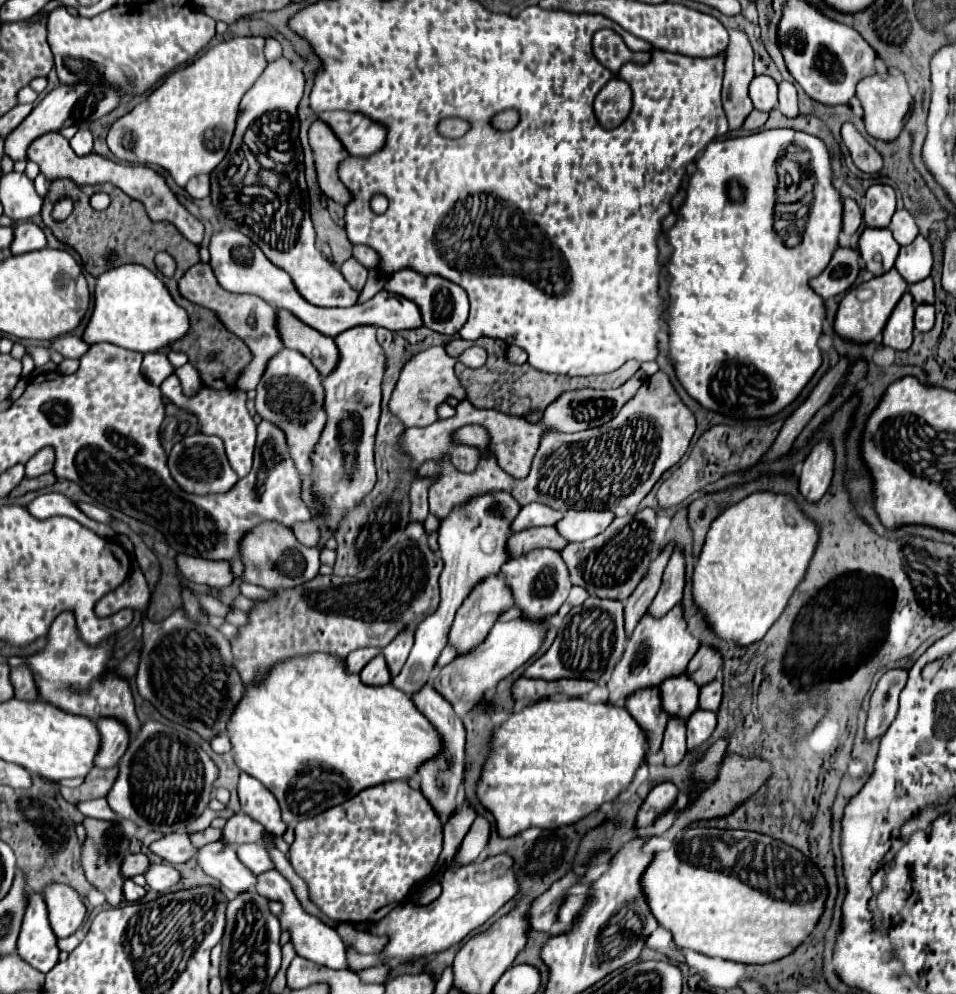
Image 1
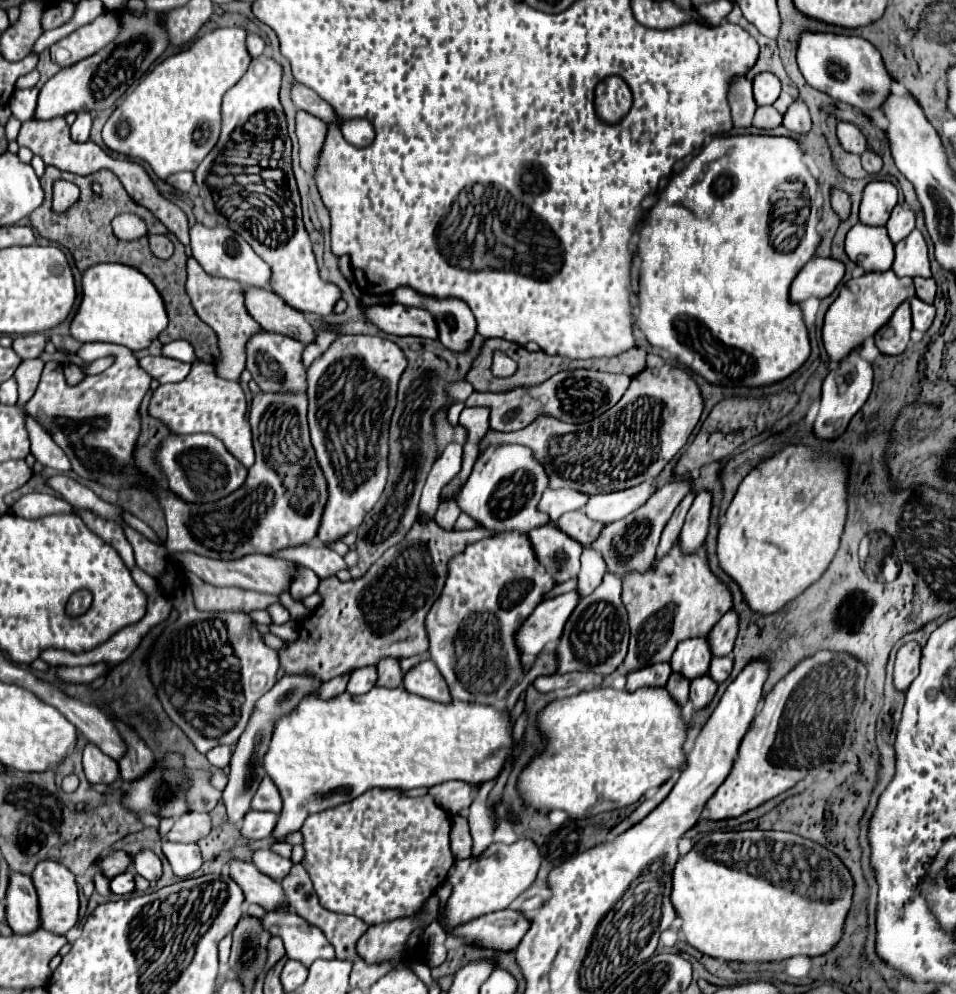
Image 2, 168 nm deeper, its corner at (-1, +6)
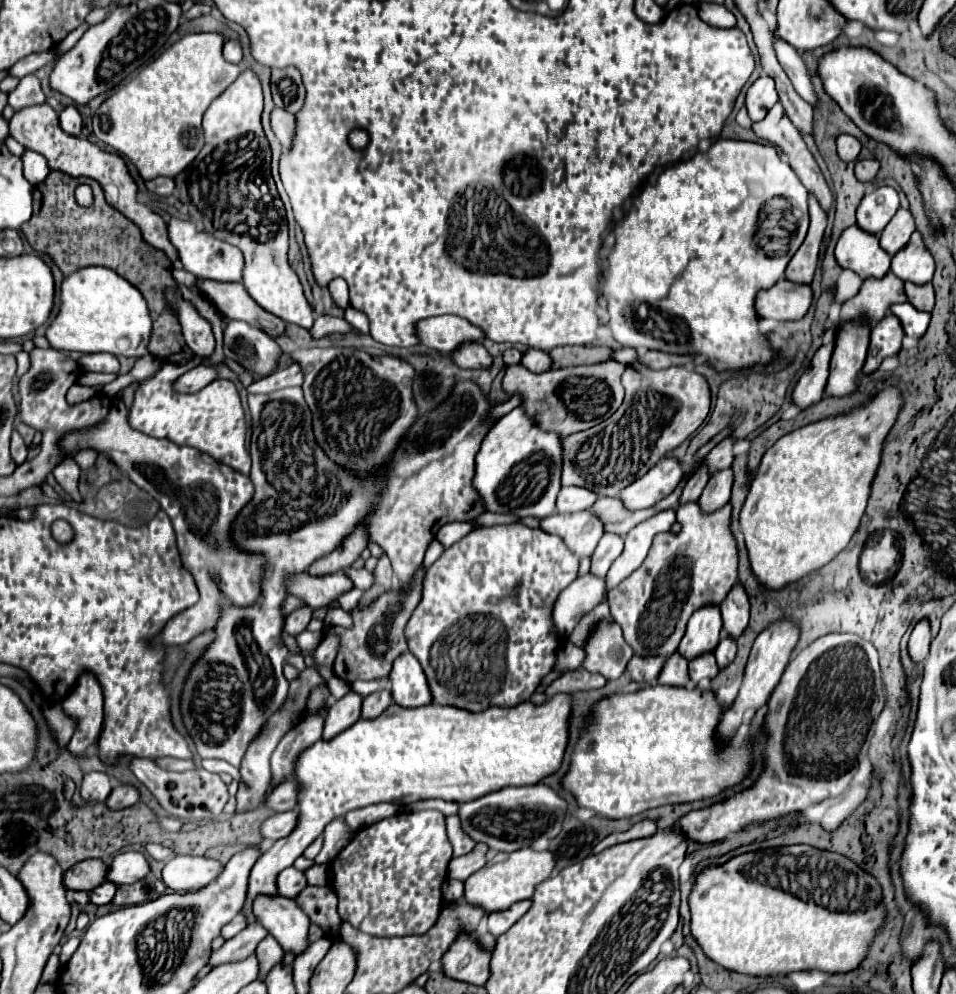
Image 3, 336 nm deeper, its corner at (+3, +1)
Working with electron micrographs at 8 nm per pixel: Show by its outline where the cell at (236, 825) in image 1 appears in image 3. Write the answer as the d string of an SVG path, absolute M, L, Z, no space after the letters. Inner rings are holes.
M281 812L271 816L267 822L263 822L261 826L261 834L263 834L263 844L261 848L267 850L269 846L273 846L273 842L277 842L279 838L285 838L287 834L291 834L293 826L297 826L297 812Z

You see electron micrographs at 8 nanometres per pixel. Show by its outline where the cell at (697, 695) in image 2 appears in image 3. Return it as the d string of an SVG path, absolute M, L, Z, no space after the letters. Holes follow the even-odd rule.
M713 652L701 654L701 658L693 658L693 662L689 662L689 676L693 682L707 682L707 678L711 680L713 676L717 676L717 672L719 666Z

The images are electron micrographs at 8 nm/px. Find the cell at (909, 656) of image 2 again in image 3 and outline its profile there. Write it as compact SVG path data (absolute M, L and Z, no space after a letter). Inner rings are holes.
M923 618L915 624L911 640L909 640L909 654L915 662L925 660L929 654L929 644L931 644L931 626L929 620Z

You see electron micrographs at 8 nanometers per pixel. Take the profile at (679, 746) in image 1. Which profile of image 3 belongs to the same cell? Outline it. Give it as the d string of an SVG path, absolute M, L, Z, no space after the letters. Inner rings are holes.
M673 652L671 656L667 656L657 682L667 684L667 686L687 686L687 682L689 682L687 662L689 662L687 658L681 658L681 654Z

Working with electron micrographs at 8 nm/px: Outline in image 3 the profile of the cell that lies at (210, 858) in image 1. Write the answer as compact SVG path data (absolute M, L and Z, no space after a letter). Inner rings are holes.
M275 896L275 898L257 898L255 904L253 904L253 910L257 914L257 920L261 926L265 926L269 930L269 934L273 934L277 938L277 942L281 944L283 952L291 952L293 956L297 954L303 954L307 948L309 948L309 916L297 906L295 900L289 900L285 896Z

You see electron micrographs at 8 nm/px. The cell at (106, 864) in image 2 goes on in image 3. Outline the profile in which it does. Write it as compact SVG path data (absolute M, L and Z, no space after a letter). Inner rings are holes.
M83 860L75 866L71 866L65 872L65 888L67 890L93 890L101 882L105 882L107 864L101 860Z

